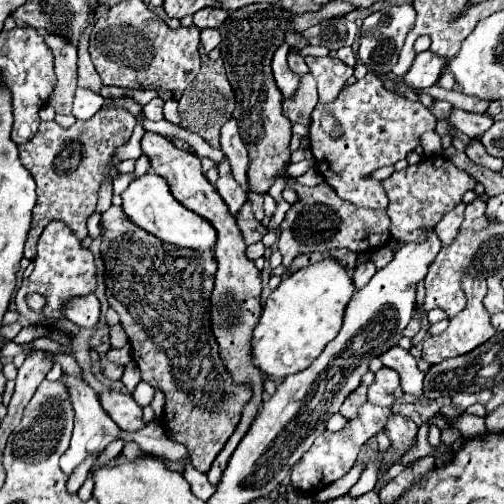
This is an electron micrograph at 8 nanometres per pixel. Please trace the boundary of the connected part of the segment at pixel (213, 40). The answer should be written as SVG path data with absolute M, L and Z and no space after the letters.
M203 30L201 32L201 44L203 44L205 52L211 52L215 46L219 46L221 44L219 30Z

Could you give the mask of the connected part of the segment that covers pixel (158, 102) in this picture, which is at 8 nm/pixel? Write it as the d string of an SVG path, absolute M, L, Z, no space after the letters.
M153 98L149 104L145 104L143 106L143 114L147 116L147 118L155 118L155 120L163 120L163 100L161 98Z

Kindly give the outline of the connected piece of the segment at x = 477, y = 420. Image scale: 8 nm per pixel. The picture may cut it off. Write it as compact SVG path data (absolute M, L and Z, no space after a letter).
M463 413L459 416L453 417L447 420L454 427L459 429L464 438L470 438L471 436L481 436L485 434L485 418Z

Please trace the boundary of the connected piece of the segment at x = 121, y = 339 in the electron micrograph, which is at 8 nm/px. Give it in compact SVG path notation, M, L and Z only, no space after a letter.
M121 324L109 326L109 338L111 338L111 346L113 348L123 348L129 342L127 336L125 336L125 330L121 328Z

